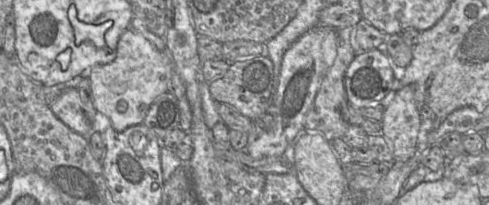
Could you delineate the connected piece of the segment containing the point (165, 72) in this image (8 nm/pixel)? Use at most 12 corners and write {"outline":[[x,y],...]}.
{"outline":[[131,27],[90,78],[116,131],[143,124],[173,66]]}

